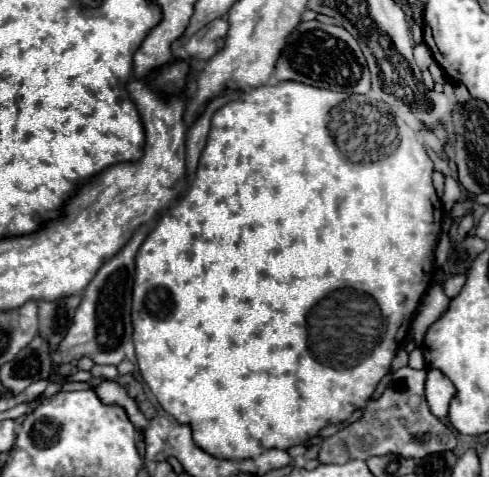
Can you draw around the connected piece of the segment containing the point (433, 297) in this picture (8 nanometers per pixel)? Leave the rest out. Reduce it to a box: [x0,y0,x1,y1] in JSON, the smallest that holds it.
[413,284,451,344]

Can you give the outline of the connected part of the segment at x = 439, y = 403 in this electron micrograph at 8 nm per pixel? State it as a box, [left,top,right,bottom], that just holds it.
[425,370,457,418]

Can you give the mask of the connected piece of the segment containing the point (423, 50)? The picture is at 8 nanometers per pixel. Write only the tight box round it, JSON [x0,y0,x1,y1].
[415,44,435,70]

